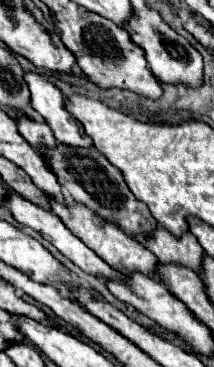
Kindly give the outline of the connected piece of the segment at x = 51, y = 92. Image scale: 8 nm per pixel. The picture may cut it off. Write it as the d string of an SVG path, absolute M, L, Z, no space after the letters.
M25 72L23 78L31 90L31 108L45 118L53 136L63 144L89 148L91 138L83 132L81 124L63 108L65 98L61 90L39 72Z

